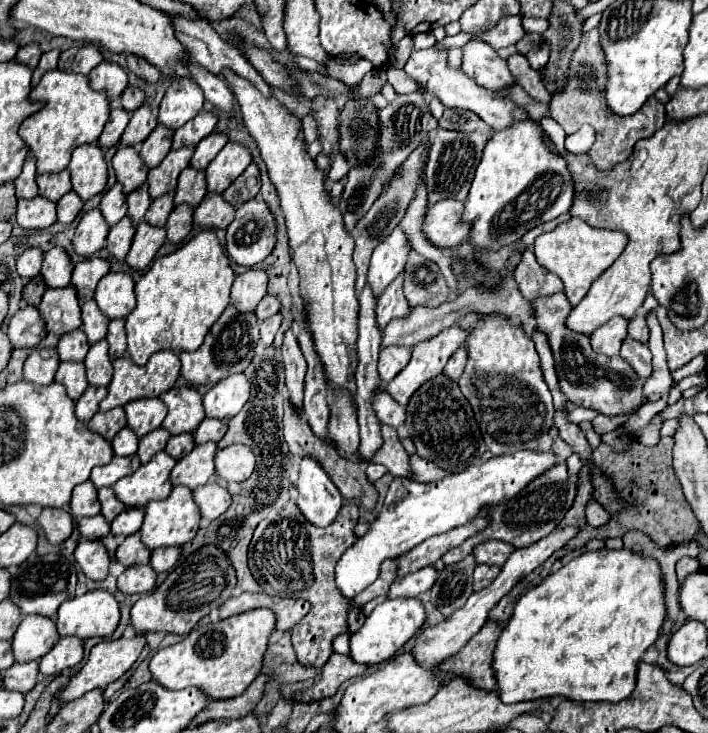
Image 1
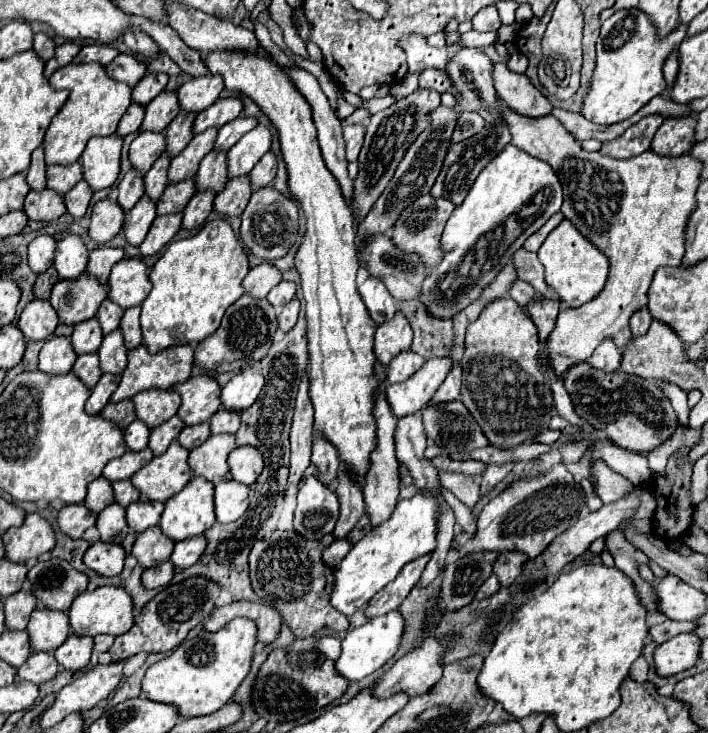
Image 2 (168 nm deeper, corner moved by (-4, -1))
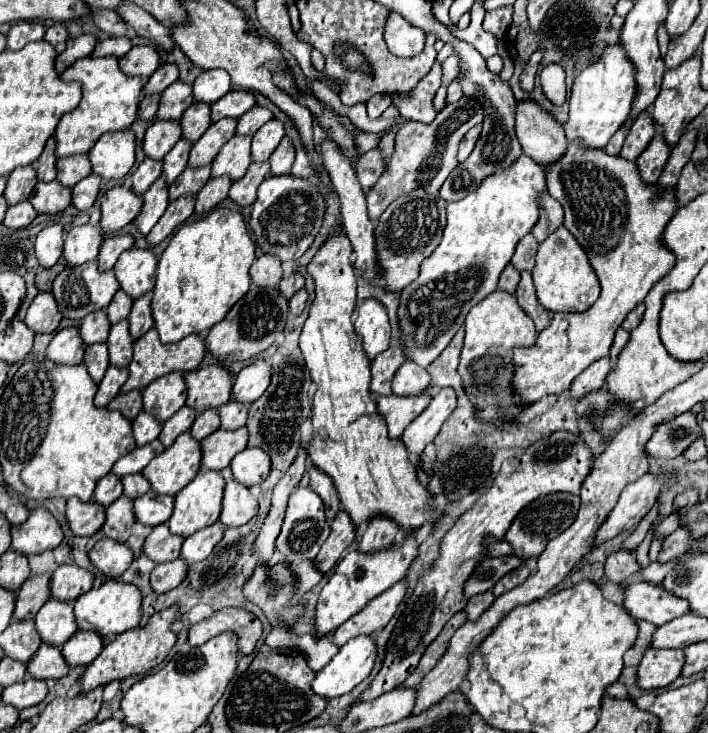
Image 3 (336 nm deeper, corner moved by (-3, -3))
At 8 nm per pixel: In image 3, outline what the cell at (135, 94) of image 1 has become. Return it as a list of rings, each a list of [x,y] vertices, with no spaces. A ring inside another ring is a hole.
[[[163,63],[145,83],[145,93],[161,93],[165,91],[171,83],[175,83],[179,79],[179,67],[175,63]]]

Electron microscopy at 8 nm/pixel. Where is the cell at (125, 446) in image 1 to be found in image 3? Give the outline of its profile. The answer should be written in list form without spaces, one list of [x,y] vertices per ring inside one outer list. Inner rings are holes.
[[[141,411],[135,417],[135,421],[133,421],[133,435],[135,435],[135,441],[137,441],[139,447],[145,445],[145,443],[155,441],[159,437],[159,433],[161,433],[161,423],[153,415]]]

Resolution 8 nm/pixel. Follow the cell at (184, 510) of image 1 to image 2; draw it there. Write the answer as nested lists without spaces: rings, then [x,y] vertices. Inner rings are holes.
[[[192,477],[188,485],[166,501],[158,527],[172,541],[202,535],[216,521],[214,485],[204,477]]]

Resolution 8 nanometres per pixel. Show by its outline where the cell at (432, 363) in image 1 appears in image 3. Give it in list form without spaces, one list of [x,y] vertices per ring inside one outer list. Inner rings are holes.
[[[425,391],[423,395],[417,397],[375,397],[377,411],[385,419],[387,431],[391,439],[399,439],[405,427],[429,405],[429,393]]]

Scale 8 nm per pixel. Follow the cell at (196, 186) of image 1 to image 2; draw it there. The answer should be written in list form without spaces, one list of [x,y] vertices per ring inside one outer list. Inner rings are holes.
[[[210,151],[200,167],[198,173],[194,177],[196,183],[196,191],[212,191],[218,193],[220,189],[224,189],[228,177],[226,177],[226,153],[218,153],[218,151]]]

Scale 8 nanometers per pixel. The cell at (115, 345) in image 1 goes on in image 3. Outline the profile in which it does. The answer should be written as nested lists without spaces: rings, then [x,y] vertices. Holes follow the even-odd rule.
[[[149,291],[147,295],[141,295],[133,303],[133,309],[131,309],[131,315],[129,315],[133,339],[139,339],[141,335],[145,335],[155,323],[151,319],[151,295],[153,295],[153,291]]]

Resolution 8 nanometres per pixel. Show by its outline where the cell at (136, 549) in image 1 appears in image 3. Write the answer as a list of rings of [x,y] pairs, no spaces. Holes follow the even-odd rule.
[[[163,523],[163,525],[153,527],[151,535],[145,539],[143,551],[151,561],[167,563],[167,561],[173,561],[173,559],[179,557],[183,539],[185,537],[181,537],[181,535],[173,535],[169,531],[169,527]]]

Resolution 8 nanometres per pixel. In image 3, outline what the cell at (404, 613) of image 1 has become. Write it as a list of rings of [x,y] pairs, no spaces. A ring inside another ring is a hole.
[[[373,635],[351,639],[351,643],[343,645],[339,653],[321,671],[317,671],[315,679],[311,681],[311,689],[327,701],[347,695],[353,687],[369,677],[375,655],[377,647]]]

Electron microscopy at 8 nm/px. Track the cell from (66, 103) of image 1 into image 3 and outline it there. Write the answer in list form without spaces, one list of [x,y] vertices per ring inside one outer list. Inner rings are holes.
[[[83,57],[75,61],[61,73],[63,81],[79,81],[83,85],[83,99],[79,107],[71,113],[65,113],[57,125],[57,157],[69,157],[77,153],[89,153],[97,139],[107,131],[119,131],[133,125],[137,119],[139,95],[143,91],[143,79],[125,75],[119,67],[117,57]]]

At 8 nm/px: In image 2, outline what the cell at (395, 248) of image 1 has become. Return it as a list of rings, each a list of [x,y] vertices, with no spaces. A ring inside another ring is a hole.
[[[368,277],[364,283],[358,285],[358,291],[376,325],[394,317],[396,303],[388,289],[384,289],[384,281],[380,281],[380,277]]]

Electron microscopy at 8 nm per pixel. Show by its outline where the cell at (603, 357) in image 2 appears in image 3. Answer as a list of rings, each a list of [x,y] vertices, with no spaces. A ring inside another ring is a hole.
[[[607,357],[595,361],[591,367],[587,367],[587,371],[583,371],[583,375],[579,375],[579,379],[575,379],[575,383],[569,389],[569,397],[579,401],[583,399],[583,395],[601,389],[605,385],[605,377],[611,371],[611,361]]]

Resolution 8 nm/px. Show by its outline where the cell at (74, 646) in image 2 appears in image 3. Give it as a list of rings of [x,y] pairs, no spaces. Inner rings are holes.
[[[77,631],[61,651],[71,667],[89,665],[103,651],[103,637],[97,631]]]

